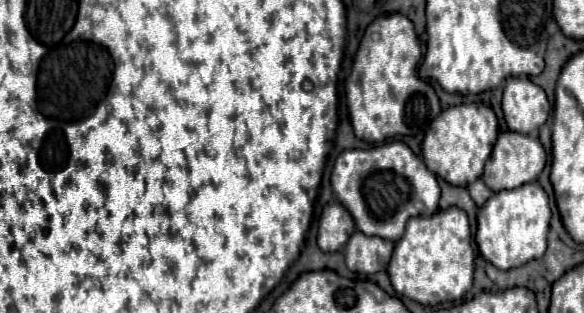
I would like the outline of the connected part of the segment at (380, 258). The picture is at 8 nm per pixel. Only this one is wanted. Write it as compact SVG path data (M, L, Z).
M357 230L345 244L345 264L359 274L375 274L387 268L393 246L395 244L387 238L365 236Z

